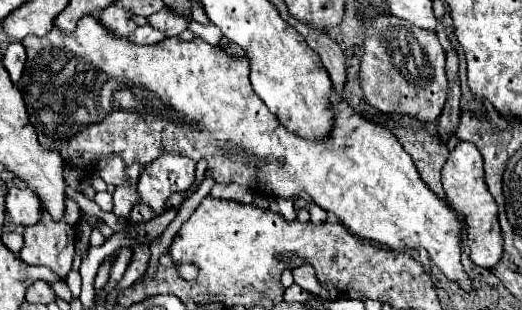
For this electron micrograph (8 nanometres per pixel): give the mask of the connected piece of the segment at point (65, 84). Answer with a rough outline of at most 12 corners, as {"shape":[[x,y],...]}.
{"shape":[[94,18],[28,36],[38,142],[81,176],[206,160],[424,248],[464,292],[464,216],[384,126],[290,134],[246,58],[130,46]]}

